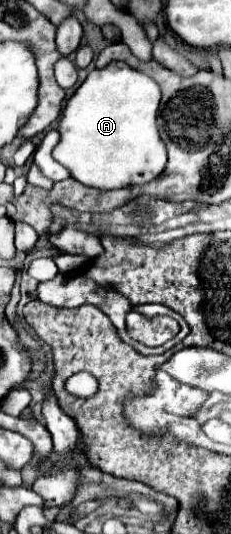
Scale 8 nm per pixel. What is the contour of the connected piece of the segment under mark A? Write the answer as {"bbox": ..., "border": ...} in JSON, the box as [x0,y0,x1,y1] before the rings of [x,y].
{"bbox":[53,61,167,189],"border":[[[113,61],[105,69],[93,69],[89,77],[83,81],[83,85],[67,101],[61,113],[59,121],[61,141],[55,147],[53,157],[65,167],[69,167],[71,177],[95,189],[121,189],[155,179],[167,165],[165,143],[161,143],[157,131],[159,101],[161,101],[159,85],[149,75],[129,67],[123,61]]]}

